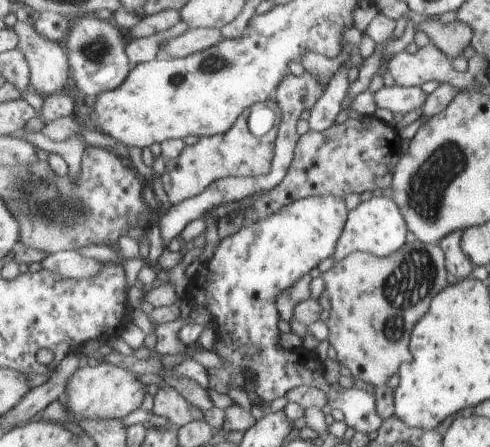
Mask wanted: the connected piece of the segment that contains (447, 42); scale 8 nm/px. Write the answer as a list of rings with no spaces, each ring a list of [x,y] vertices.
[[[438,20],[419,22],[414,24],[414,29],[425,32],[432,43],[451,60],[463,54],[473,37],[470,26],[458,20],[448,24],[442,24]]]

